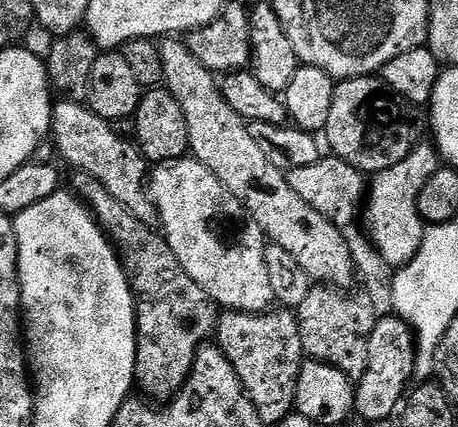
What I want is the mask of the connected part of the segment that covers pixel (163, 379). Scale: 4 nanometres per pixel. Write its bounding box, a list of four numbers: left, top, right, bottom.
[71,172,218,404]

